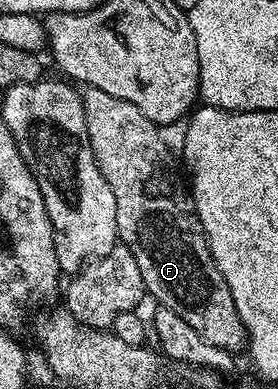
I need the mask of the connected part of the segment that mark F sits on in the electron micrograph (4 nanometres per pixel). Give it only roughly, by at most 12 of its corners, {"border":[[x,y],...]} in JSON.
{"border":[[84,85],[144,290],[238,354],[247,328],[159,126]]}

